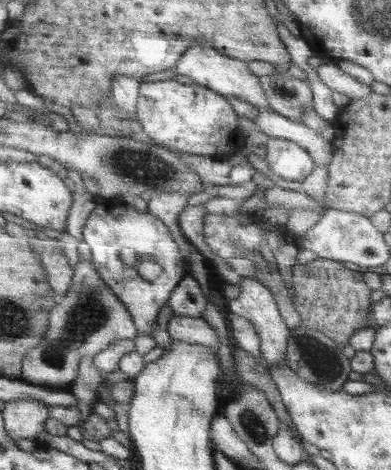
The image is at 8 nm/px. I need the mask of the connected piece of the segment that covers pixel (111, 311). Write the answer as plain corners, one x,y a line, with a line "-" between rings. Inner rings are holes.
80,259
75,266
71,288
58,299
50,312
50,328
34,349
28,350
23,361
22,378
34,384
51,387
71,385
78,377
80,361
110,347
118,339
136,339
138,328
126,304
102,278
90,260

